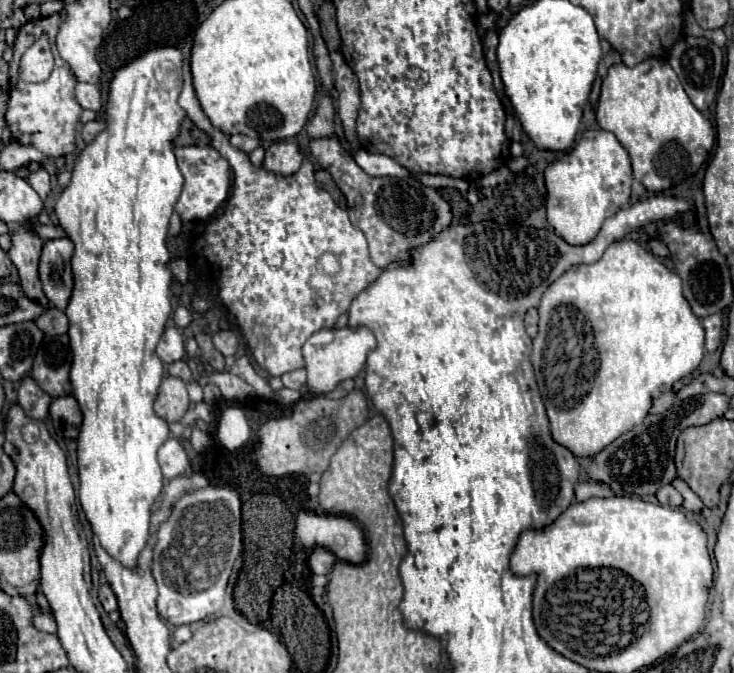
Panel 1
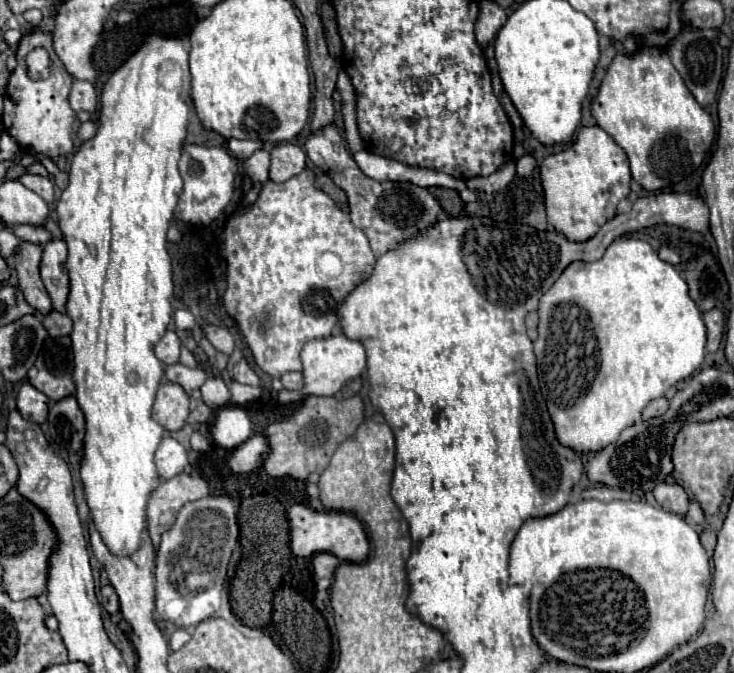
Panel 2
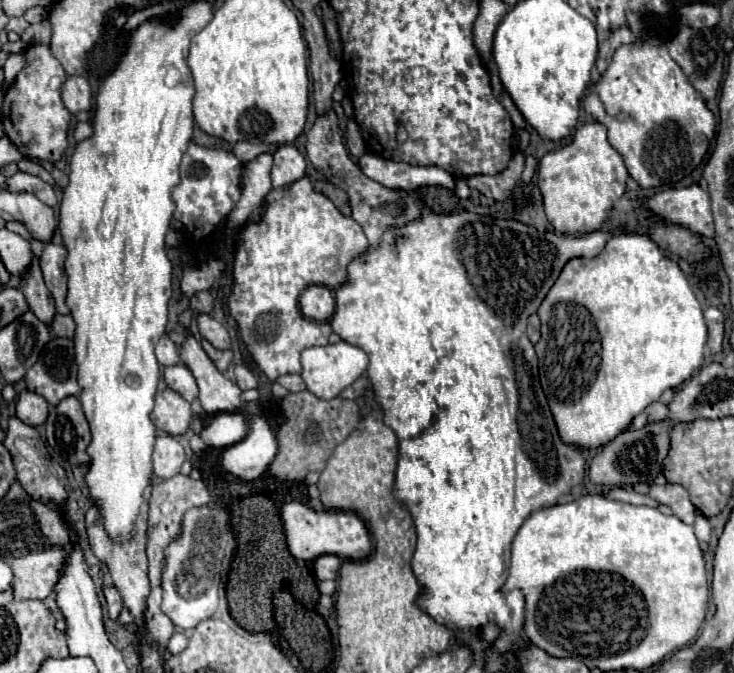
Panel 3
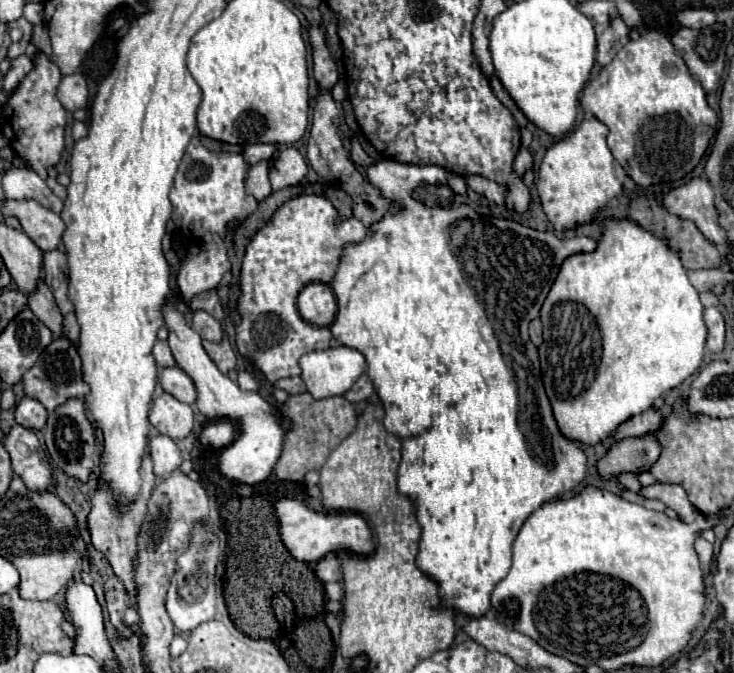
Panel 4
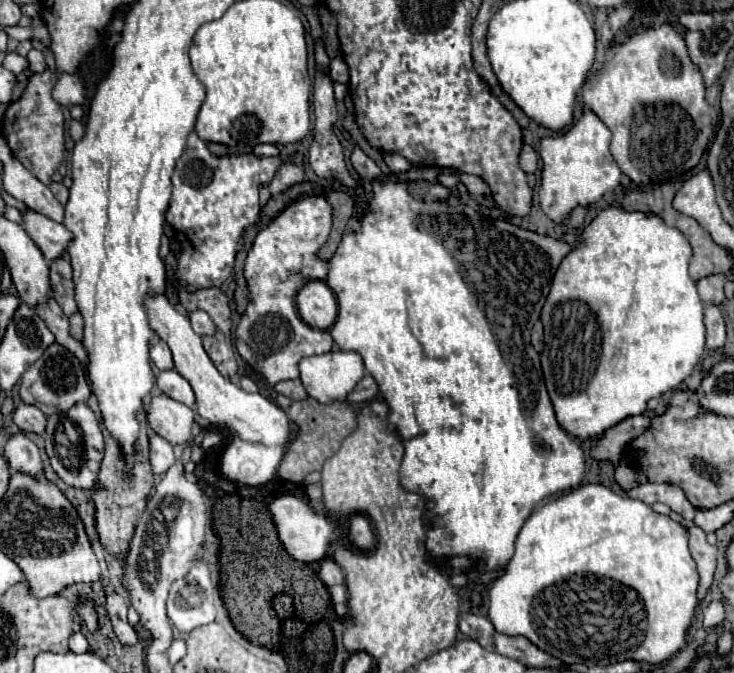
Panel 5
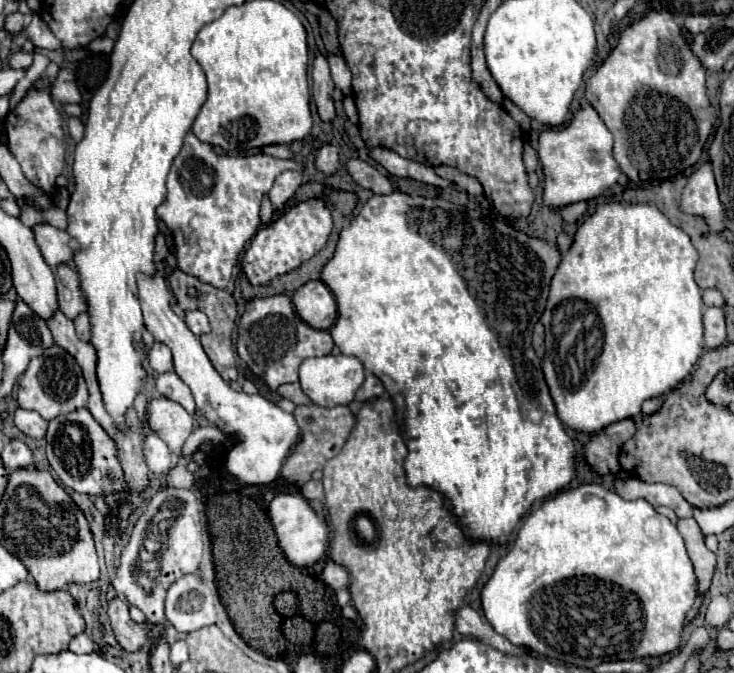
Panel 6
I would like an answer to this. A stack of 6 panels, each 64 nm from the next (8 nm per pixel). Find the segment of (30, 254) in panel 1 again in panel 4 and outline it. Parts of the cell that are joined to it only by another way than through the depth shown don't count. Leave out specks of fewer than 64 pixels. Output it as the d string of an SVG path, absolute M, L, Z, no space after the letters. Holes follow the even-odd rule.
M40 284L38 290L28 298L28 308L52 330L56 338L64 338L64 328L60 328L60 324L64 324L64 316L60 314L56 300L46 284Z

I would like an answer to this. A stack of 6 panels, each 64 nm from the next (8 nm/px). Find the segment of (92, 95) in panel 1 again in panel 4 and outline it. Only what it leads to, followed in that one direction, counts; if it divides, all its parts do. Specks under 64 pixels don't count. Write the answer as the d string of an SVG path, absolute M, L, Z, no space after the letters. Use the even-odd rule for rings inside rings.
M82 74L62 76L62 82L56 88L56 98L70 112L74 112L76 108L84 108L88 102L88 88L84 76Z

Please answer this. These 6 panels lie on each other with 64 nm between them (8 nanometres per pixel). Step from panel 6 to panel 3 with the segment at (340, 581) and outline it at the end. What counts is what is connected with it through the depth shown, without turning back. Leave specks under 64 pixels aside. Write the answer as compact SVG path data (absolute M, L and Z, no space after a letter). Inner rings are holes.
M334 554L320 556L314 562L314 574L318 580L336 580L338 572L340 572L340 564L342 564L342 560Z

